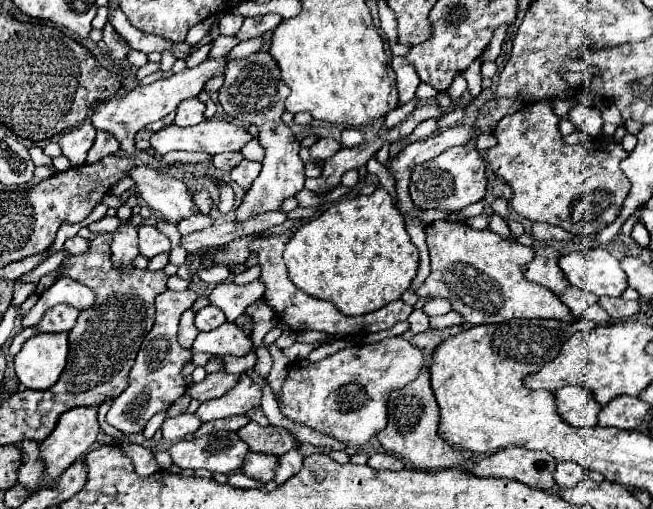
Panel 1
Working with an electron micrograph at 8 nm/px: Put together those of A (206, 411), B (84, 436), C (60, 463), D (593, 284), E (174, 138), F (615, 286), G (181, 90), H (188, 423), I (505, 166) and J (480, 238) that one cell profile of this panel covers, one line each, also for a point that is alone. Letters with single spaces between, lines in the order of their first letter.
A
B C
D F
E
G
H
I
J

